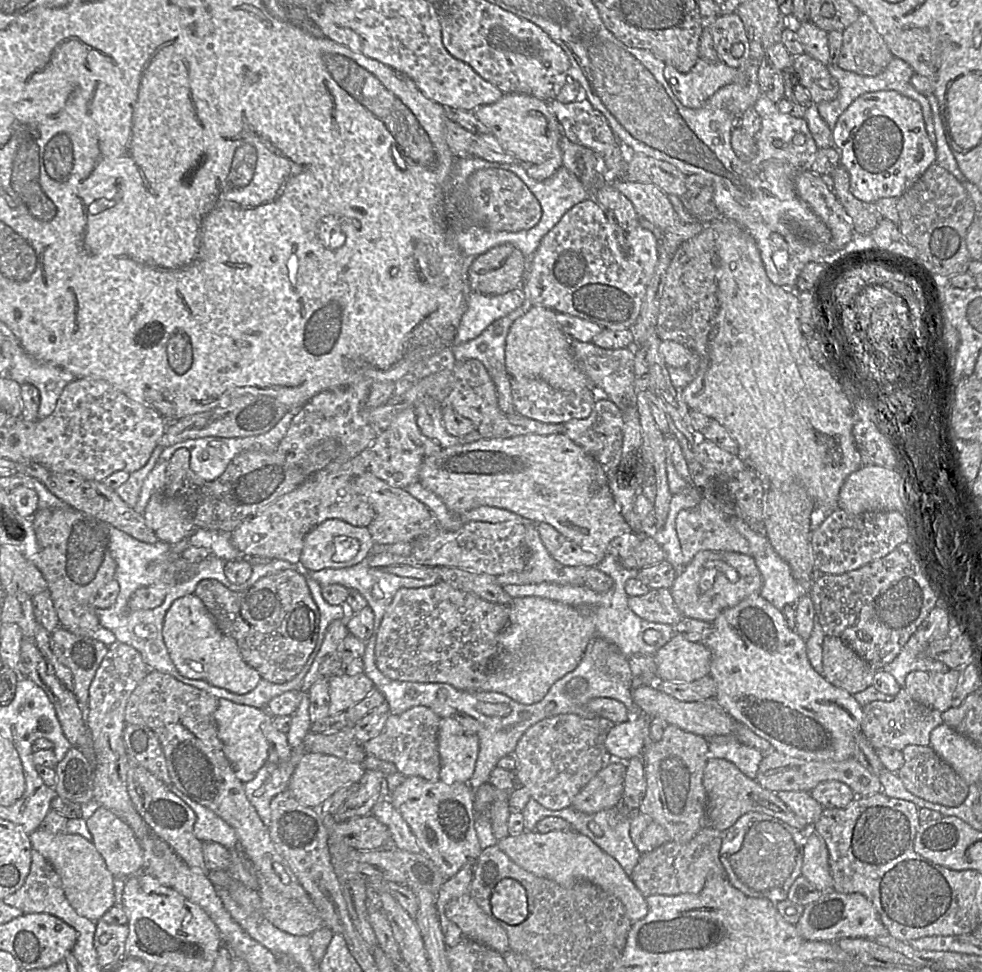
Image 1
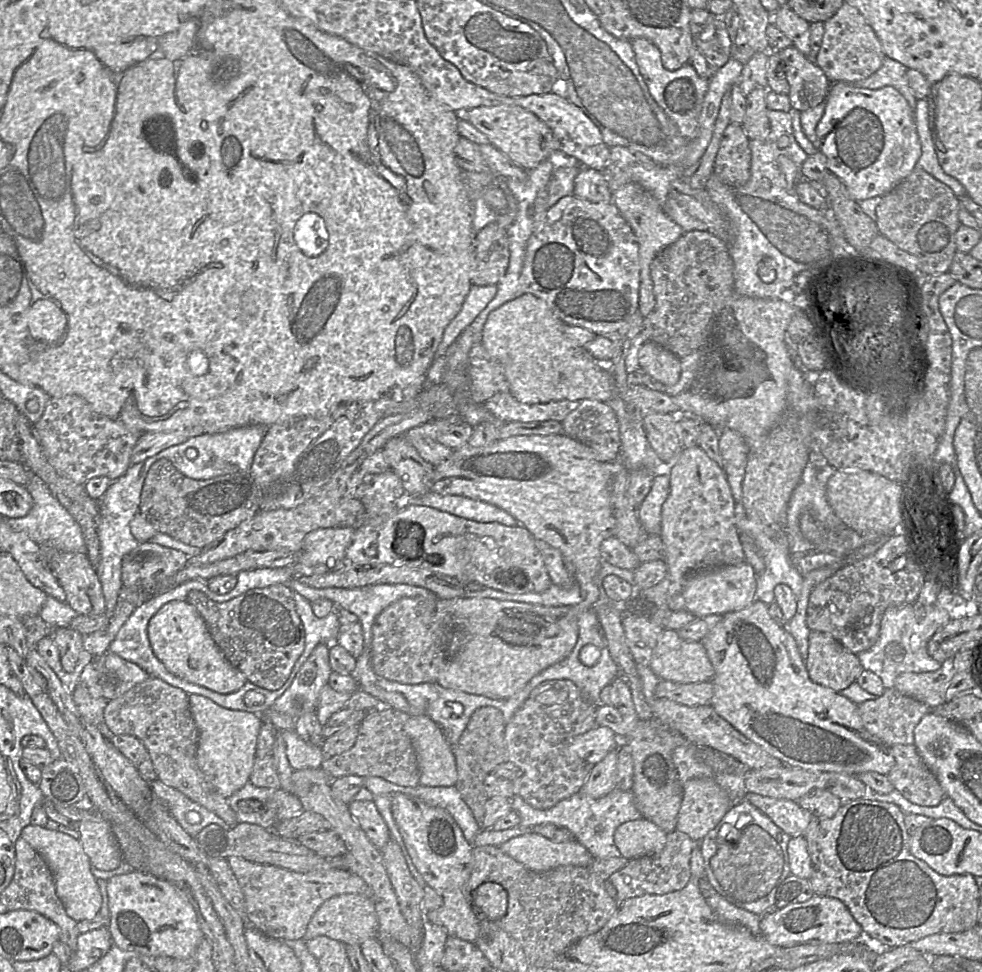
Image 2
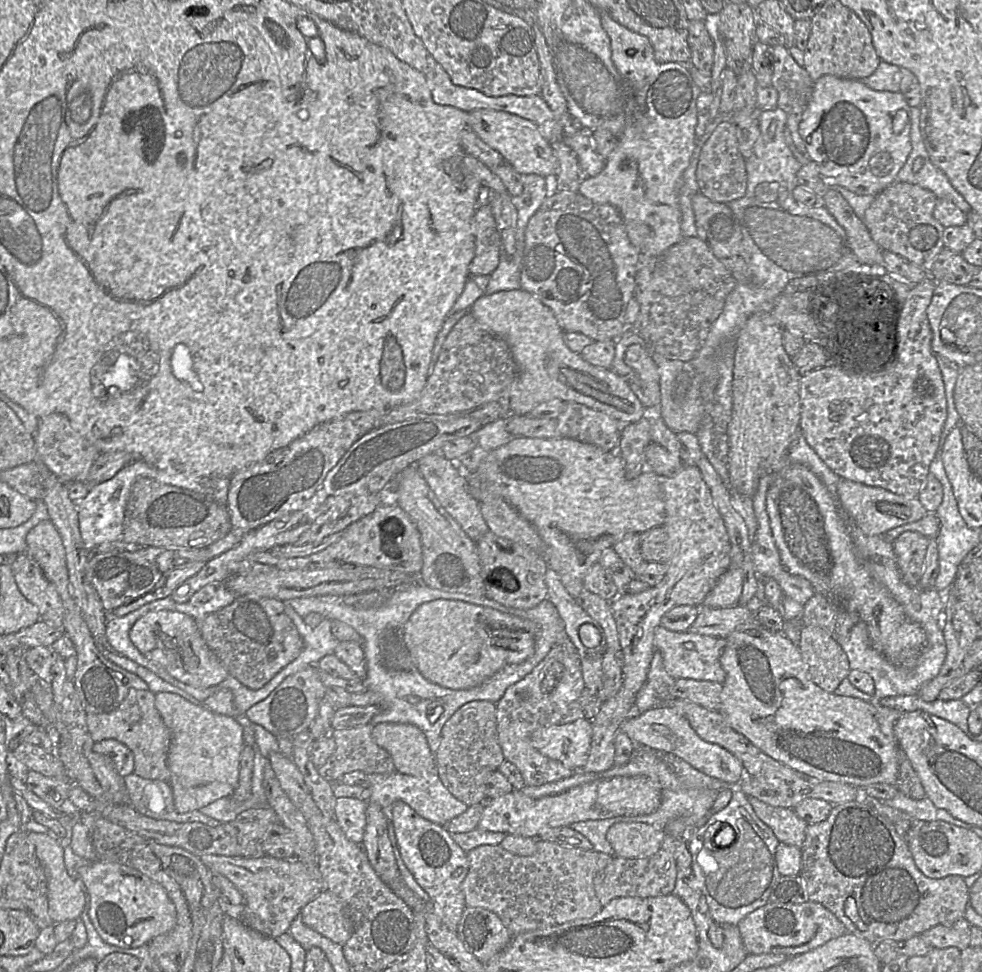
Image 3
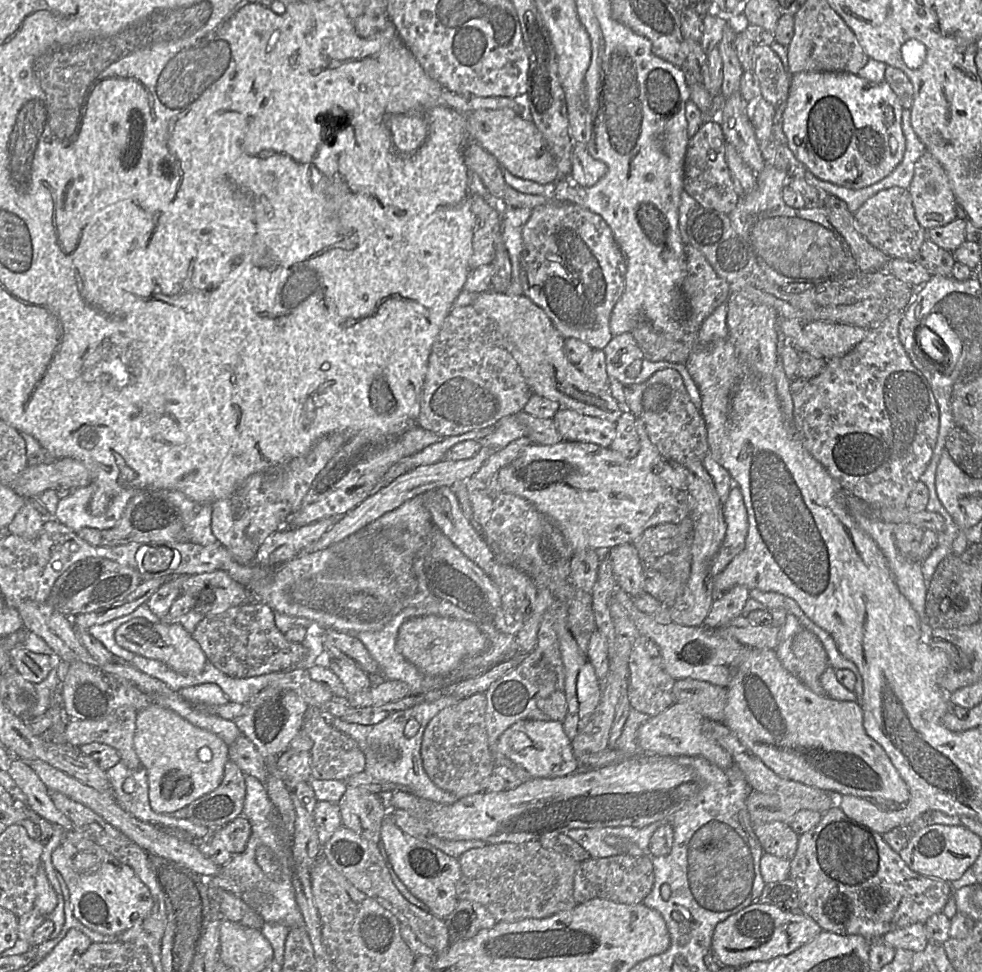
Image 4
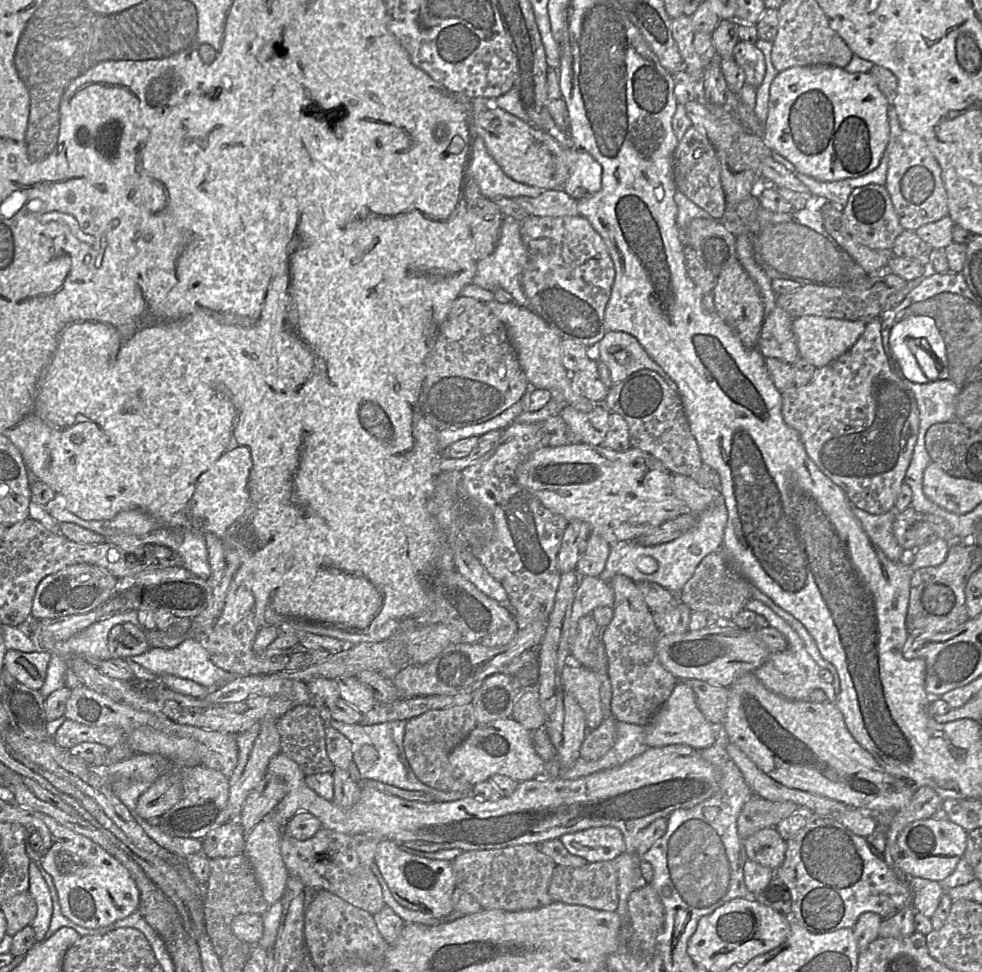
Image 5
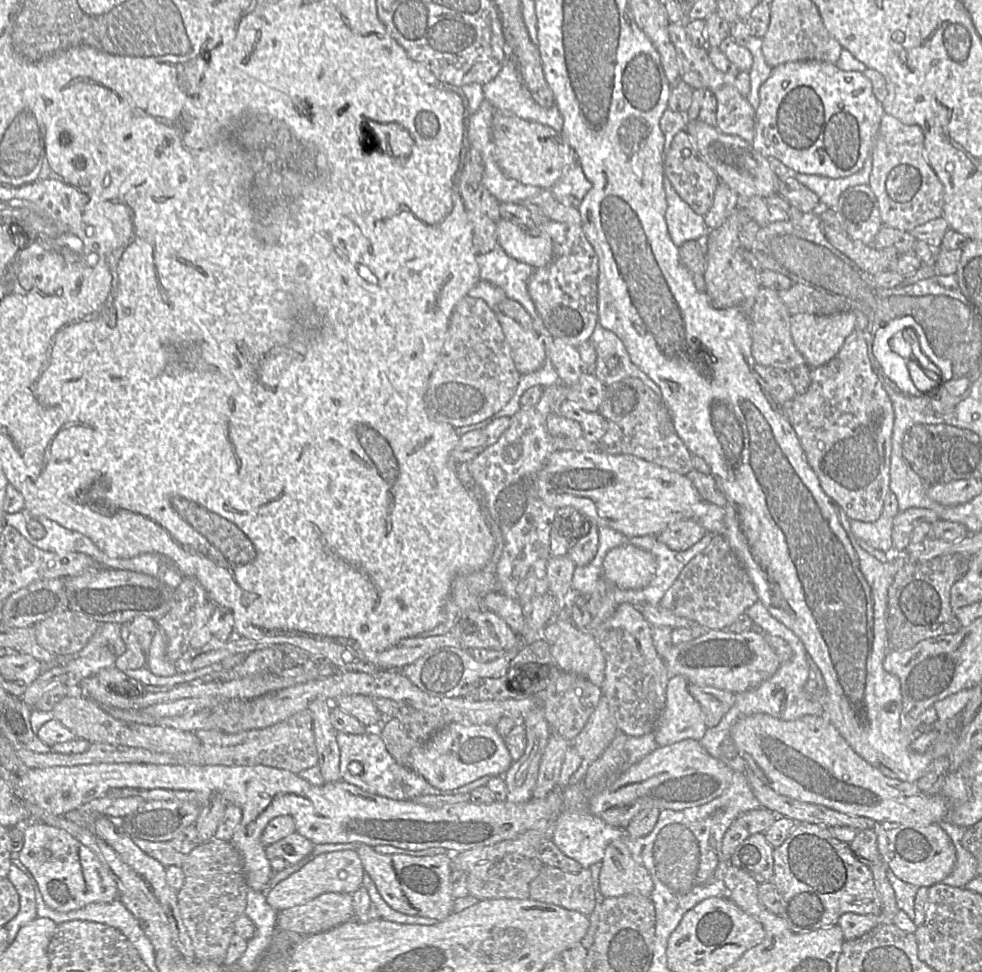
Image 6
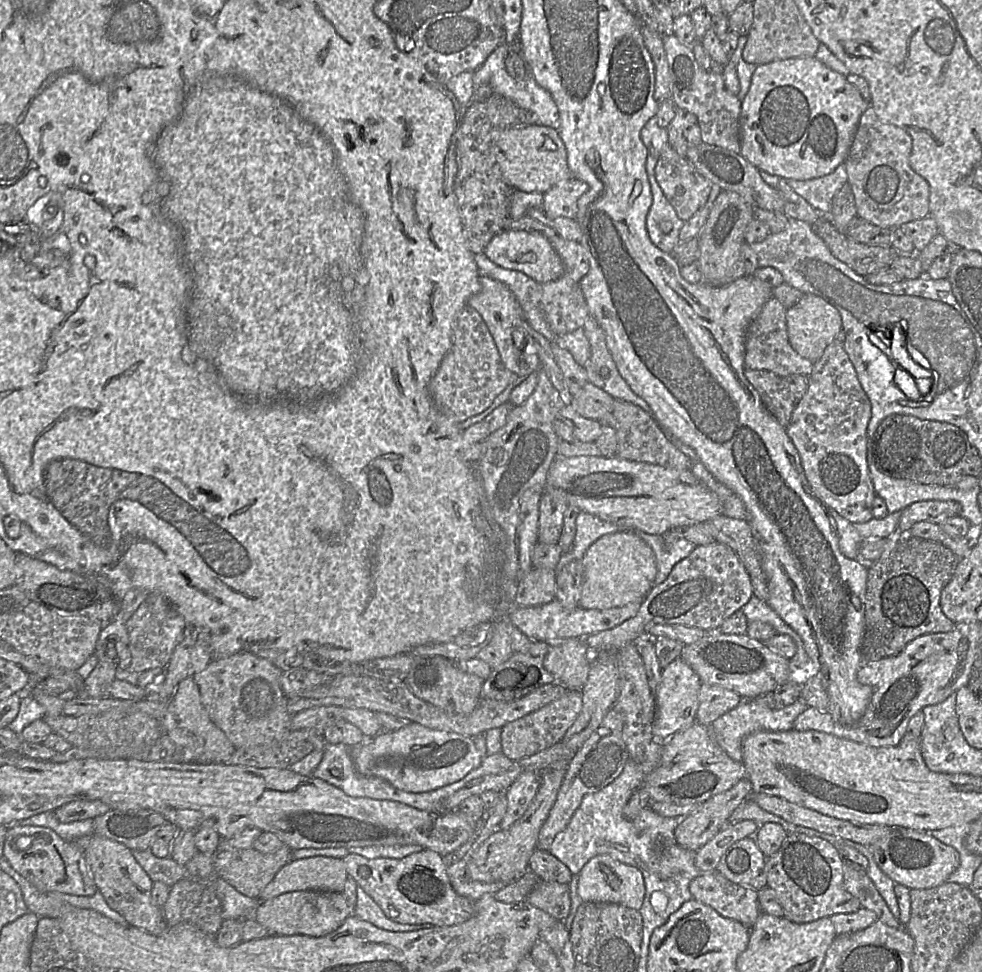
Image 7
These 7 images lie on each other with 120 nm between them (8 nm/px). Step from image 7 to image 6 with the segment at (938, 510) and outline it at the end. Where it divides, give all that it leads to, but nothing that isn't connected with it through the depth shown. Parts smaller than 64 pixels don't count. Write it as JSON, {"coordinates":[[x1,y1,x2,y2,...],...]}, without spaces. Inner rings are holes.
{"coordinates":[[909,508,895,518,892,529,893,547,896,553,903,553,911,543,914,528,922,522,930,524,938,520,935,512,925,508]]}

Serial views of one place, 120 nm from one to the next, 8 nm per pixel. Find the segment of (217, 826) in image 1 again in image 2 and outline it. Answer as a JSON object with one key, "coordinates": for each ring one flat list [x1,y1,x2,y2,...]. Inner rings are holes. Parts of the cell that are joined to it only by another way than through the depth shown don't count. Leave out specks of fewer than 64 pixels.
{"coordinates":[[160,780,151,781,150,787,153,794,167,805,173,818,191,837,195,838,204,827,211,824,230,828,215,813]]}

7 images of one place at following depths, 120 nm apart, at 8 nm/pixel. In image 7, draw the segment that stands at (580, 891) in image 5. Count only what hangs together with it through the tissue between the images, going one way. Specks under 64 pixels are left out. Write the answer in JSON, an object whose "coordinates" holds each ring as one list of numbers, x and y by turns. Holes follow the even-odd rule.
{"coordinates":[[539,881,526,901,558,921,564,921,571,911,570,885]]}

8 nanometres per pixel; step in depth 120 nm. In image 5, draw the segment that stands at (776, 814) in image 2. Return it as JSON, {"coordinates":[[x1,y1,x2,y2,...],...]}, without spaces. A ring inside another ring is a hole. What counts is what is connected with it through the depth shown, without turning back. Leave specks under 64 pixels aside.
{"coordinates":[[775,827,754,833,743,841,747,859,776,871,783,863,787,848]]}

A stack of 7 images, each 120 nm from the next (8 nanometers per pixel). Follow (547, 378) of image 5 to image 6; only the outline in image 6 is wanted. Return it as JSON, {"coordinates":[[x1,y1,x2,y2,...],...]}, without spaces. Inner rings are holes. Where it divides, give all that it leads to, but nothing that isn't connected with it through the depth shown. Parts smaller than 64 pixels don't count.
{"coordinates":[[501,311,496,315,509,344,511,357,518,372,532,373,547,360,547,342,535,330,523,328,516,320]]}

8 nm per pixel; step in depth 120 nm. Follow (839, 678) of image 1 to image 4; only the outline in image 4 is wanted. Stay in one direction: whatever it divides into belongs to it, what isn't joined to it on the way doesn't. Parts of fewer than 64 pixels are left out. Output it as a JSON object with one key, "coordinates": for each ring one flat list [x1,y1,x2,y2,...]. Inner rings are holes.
{"coordinates":[[802,627,793,639,793,652,795,656,795,676,816,694,827,694,820,679,829,667,829,660,819,638]]}

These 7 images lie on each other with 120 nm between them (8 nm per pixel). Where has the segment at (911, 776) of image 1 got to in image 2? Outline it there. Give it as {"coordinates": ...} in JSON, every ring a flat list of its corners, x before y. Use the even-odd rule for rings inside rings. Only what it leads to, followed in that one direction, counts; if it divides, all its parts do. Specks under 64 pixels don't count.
{"coordinates":[[913,744,891,747,894,766,887,775,894,789,920,806,937,806,945,793]]}

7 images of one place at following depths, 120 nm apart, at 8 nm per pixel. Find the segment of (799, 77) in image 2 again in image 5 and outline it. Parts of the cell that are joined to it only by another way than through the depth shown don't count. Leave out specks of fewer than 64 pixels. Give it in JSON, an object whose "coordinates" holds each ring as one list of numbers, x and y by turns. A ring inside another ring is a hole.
{"coordinates":[[739,41,733,49,733,59,743,69,746,83,757,88,763,82,766,63,761,50,754,44]]}

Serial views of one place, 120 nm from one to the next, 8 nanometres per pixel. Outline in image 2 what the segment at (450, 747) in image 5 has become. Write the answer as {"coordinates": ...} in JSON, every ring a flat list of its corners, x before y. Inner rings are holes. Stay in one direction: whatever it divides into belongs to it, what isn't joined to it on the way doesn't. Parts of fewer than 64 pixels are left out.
{"coordinates":[[490,706,481,707,473,712,457,743,452,745,457,768,457,781,454,787,459,791,461,798,481,827,485,804,489,800,485,792,485,778,493,773,498,765,508,761,504,724,504,717,499,709]]}

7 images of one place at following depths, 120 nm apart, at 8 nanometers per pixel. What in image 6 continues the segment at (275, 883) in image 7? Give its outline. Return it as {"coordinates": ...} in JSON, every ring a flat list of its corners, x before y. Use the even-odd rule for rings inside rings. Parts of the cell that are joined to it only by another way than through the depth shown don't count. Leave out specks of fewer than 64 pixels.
{"coordinates":[[341,850,319,854,310,859,298,871,279,882,265,893,267,903,276,911,283,911,326,893,353,894,362,887,365,871,356,850]]}

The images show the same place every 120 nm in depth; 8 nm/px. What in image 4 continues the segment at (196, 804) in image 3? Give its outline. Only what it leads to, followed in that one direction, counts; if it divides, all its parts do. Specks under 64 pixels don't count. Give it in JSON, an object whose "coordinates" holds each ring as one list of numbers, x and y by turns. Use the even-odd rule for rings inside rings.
{"coordinates":[[158,704,138,712,134,748,142,767,147,771,150,806,160,814,172,814,185,809,200,797,214,791,221,784,225,765,229,761,229,745,221,737,194,726,175,711]]}

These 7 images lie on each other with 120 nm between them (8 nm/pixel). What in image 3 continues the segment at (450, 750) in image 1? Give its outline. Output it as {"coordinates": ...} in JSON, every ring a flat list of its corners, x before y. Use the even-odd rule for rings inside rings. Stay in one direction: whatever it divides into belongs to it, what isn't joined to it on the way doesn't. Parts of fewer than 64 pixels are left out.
{"coordinates":[[382,723,372,729,374,742,391,756,397,772,421,776,432,771,434,754,425,734,411,724]]}

